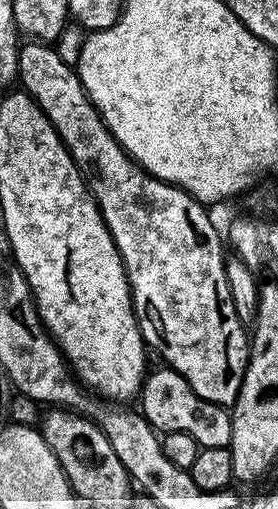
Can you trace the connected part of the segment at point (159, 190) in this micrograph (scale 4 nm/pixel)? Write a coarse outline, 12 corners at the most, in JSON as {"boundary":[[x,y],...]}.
{"boundary":[[48,42],[18,80],[80,167],[145,345],[232,406],[249,337],[209,209],[131,160]]}

